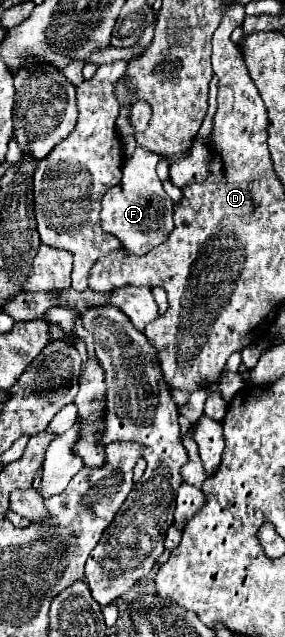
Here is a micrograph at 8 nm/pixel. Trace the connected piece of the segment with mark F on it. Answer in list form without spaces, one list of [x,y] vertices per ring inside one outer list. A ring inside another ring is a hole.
[[[137,146],[135,152],[123,164],[123,178],[119,186],[113,186],[103,196],[101,228],[123,244],[131,254],[143,256],[157,244],[165,242],[167,234],[173,230],[173,200],[165,194],[161,180],[157,178],[155,166],[161,160],[159,154]],[[155,226],[155,228],[153,228]],[[155,230],[155,232],[153,232]]]

